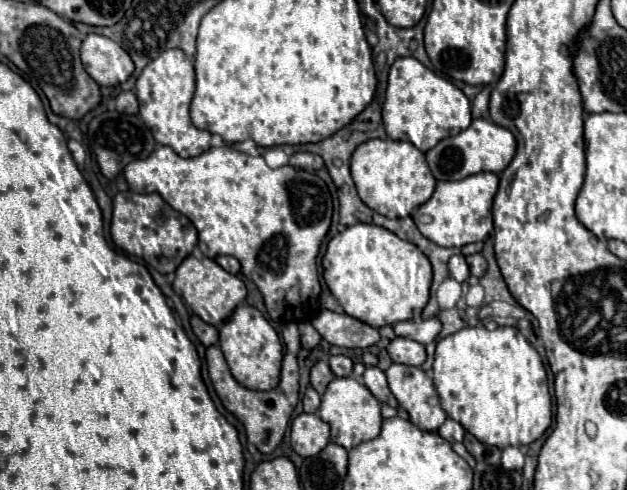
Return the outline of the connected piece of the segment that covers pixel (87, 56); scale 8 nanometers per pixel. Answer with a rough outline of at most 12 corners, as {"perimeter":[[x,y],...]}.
{"perimeter":[[94,33],[82,41],[82,63],[98,85],[126,83],[128,53]]}

